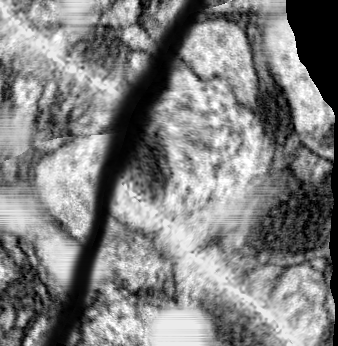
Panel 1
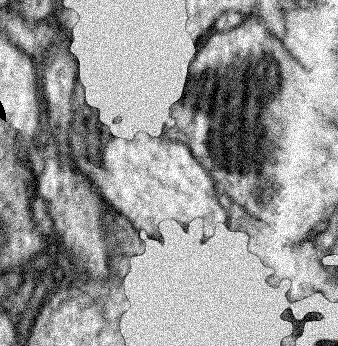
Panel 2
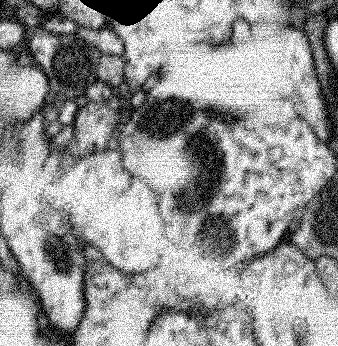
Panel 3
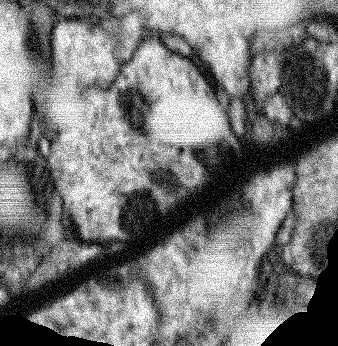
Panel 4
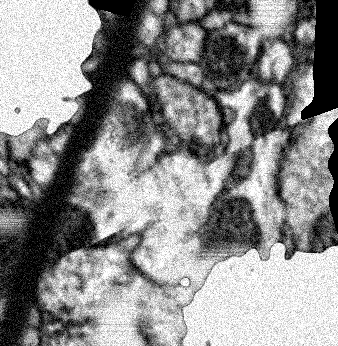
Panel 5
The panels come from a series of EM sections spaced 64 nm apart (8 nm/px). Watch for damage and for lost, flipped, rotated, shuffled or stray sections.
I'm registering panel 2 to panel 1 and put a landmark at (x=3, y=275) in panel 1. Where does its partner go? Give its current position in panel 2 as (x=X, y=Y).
(x=29, y=246)

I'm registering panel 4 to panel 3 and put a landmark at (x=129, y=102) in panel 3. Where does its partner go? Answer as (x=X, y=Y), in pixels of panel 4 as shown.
(x=247, y=132)

